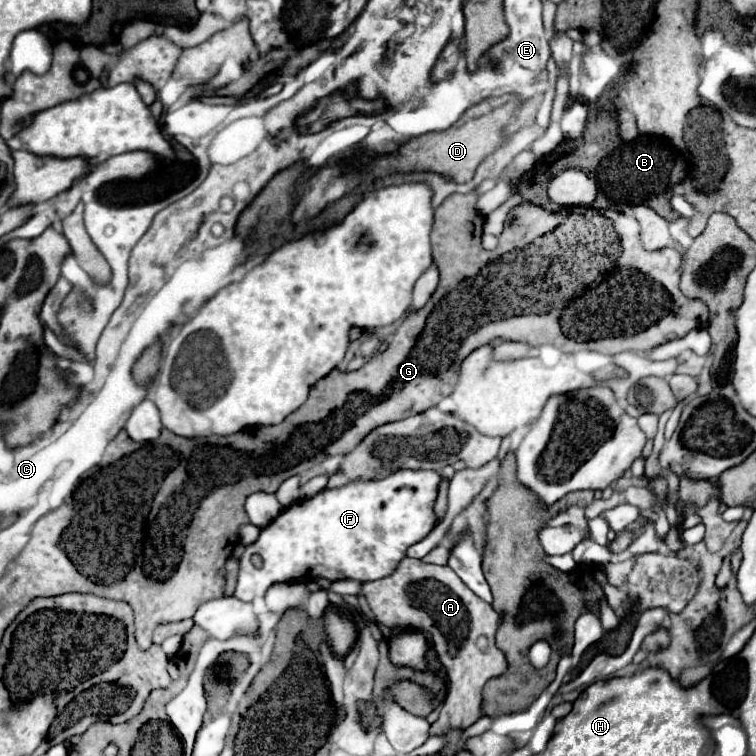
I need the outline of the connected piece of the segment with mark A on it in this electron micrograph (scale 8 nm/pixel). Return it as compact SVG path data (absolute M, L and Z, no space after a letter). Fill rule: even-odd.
M403 557L391 575L367 581L361 593L367 597L377 623L427 633L433 643L433 659L447 669L451 685L447 685L447 699L441 705L439 721L431 725L431 735L473 725L483 715L483 685L509 669L505 653L495 645L495 633L503 615L477 597L449 565L431 565L413 557ZM479 637L489 639L487 653L477 647Z

